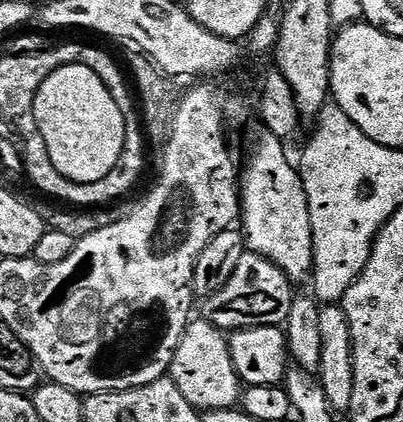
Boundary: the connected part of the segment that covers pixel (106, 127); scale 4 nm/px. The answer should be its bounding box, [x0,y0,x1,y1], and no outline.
[33,63,125,183]

